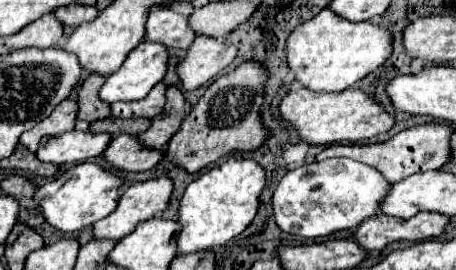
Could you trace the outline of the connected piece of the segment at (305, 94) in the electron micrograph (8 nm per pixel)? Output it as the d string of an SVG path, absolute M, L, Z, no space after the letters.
M307 87L293 89L283 97L279 109L283 119L287 123L293 123L299 135L313 145L331 145L331 143L345 143L345 141L355 143L385 133L395 125L395 117L387 113L381 103L371 99L359 87L351 87L339 93L317 93Z

